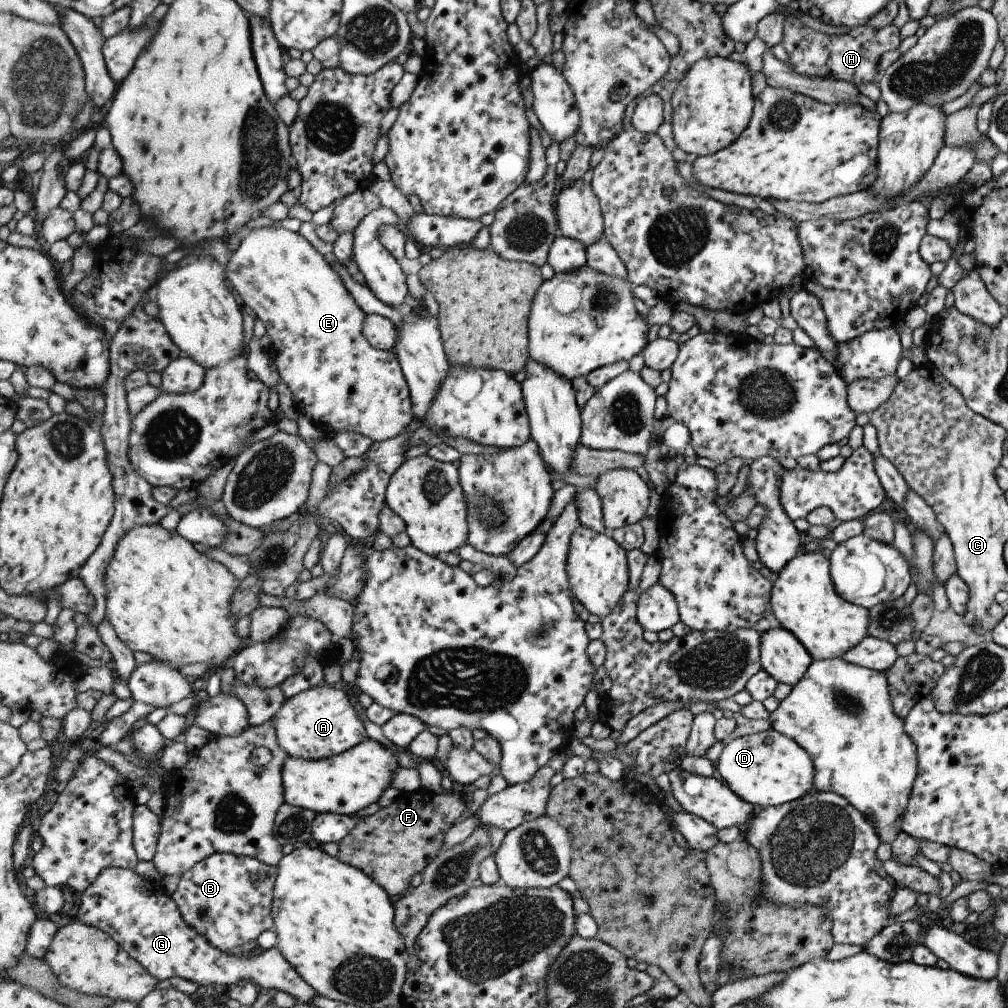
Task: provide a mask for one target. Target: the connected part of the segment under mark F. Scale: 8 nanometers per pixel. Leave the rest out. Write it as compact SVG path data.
M420 789L413 793L402 792L395 801L385 808L380 808L370 817L361 819L355 829L339 844L338 860L365 871L371 879L379 884L393 898L403 897L412 890L411 880L415 874L420 874L438 858L439 850L443 849L447 834L455 822L465 814L469 807L466 798L457 793L435 794L430 790Z

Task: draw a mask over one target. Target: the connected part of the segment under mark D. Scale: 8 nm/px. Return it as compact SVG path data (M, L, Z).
M772 729L734 738L723 744L719 758L714 762L714 770L715 776L735 796L759 808L786 804L801 798L807 790L812 789L811 758L793 740Z

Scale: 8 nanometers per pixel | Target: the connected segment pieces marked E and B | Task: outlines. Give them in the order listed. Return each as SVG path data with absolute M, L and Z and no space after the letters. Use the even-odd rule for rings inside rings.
M262 228L251 230L237 245L234 258L231 258L229 266L227 266L227 278L231 282L232 287L243 298L245 306L249 312L257 319L263 322L266 327L266 334L272 340L272 346L276 353L276 367L282 379L293 392L297 406L305 413L309 414L315 423L317 423L325 431L333 431L336 433L353 432L360 433L373 441L387 441L397 437L403 433L405 428L412 420L414 420L414 403L411 400L411 388L406 382L405 375L402 370L402 364L397 356L385 350L374 348L363 334L363 326L366 326L367 314L363 312L363 308L355 302L353 294L345 288L343 278L333 270L333 266L319 254L319 250L313 248L313 244L298 234L297 230L291 231L282 228Z
M217 852L183 874L172 898L183 912L183 918L199 932L203 932L213 946L217 946L227 954L251 955L259 948L259 936L267 930L275 929L274 915L271 912L274 909L274 891L278 873L278 866L269 866L257 858Z

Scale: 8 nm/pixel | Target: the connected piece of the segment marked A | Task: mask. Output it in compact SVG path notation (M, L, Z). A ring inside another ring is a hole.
M333 685L312 687L286 698L272 721L277 728L279 746L296 758L332 758L367 740L367 728L351 704L351 699L340 688L333 688Z

